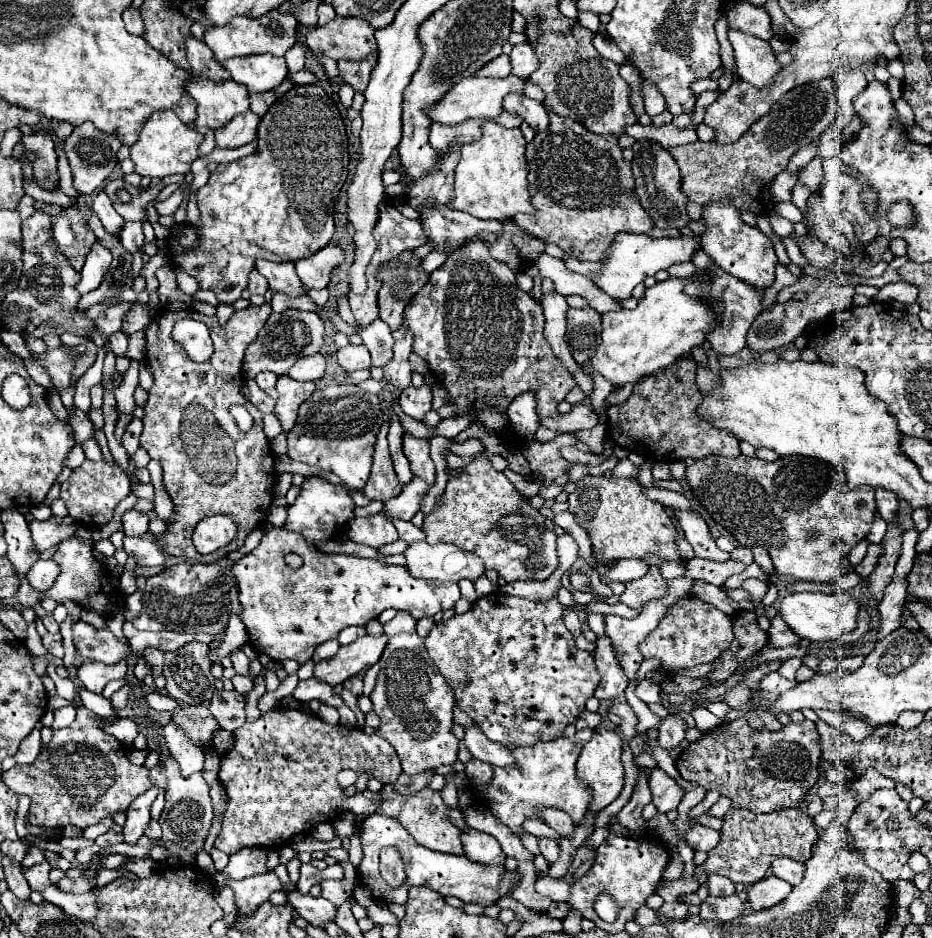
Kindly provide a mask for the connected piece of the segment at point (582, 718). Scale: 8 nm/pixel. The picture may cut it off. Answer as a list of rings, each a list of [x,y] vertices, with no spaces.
[[[584,710],[584,712],[580,712],[580,716],[578,716],[578,720],[574,722],[574,726],[578,728],[578,730],[582,730],[582,728],[596,728],[598,724],[600,724],[600,714],[598,712],[588,712],[588,710]]]

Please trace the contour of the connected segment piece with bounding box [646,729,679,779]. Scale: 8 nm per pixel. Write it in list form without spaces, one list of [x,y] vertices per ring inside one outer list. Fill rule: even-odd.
[[[648,730],[647,736],[649,738],[649,747],[657,762],[657,767],[666,772],[673,779],[679,776],[678,769],[676,768],[675,760],[671,758],[669,753],[660,748],[657,743],[658,730]]]

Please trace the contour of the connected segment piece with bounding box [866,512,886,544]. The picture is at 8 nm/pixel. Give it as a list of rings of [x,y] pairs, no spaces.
[[[876,512],[876,516],[874,516],[874,526],[872,526],[870,534],[866,536],[866,540],[870,540],[872,544],[880,544],[882,538],[884,538],[884,534],[886,534],[886,522],[884,522],[884,518],[880,516],[880,512]]]

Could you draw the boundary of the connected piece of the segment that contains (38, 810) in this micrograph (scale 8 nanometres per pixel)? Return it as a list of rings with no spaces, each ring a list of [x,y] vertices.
[[[84,706],[78,708],[76,720],[62,728],[56,730],[50,744],[42,750],[42,754],[36,758],[36,762],[26,764],[26,766],[14,766],[12,770],[2,774],[4,784],[18,792],[30,796],[30,814],[28,820],[32,826],[52,826],[52,828],[64,828],[68,824],[78,826],[80,830],[102,822],[104,818],[114,818],[116,812],[126,810],[138,794],[148,790],[152,784],[148,782],[148,768],[146,766],[134,766],[126,758],[126,746],[114,738],[104,734],[98,726],[98,716],[86,710]]]

